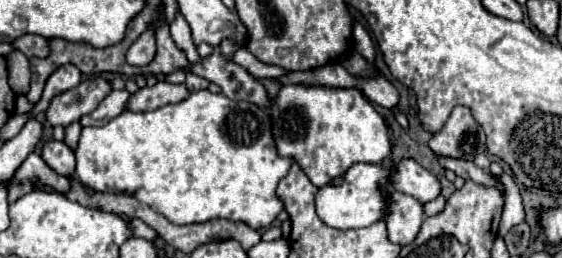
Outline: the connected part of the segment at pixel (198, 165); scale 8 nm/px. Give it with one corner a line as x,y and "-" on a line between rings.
208,89
192,93
188,99
164,105
154,111
134,113
124,111
102,127
82,129
76,155
76,177
82,185
98,193
128,193
164,215
176,225
204,223
212,219
244,221
252,229
266,229
284,209
284,203
276,197
278,181
288,173
292,159
282,159
276,153
270,121
264,109
254,103
226,99
222,93
210,93

